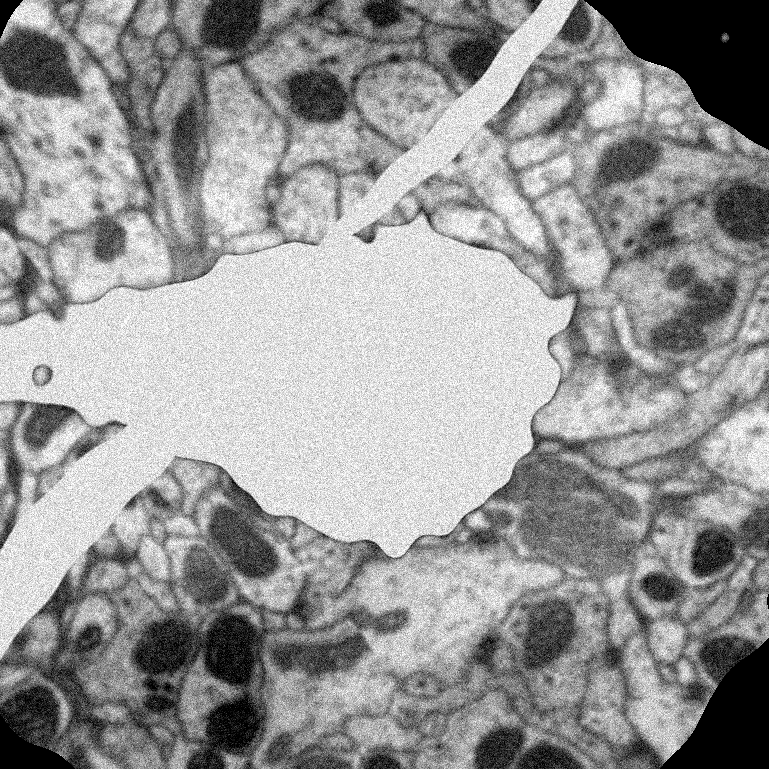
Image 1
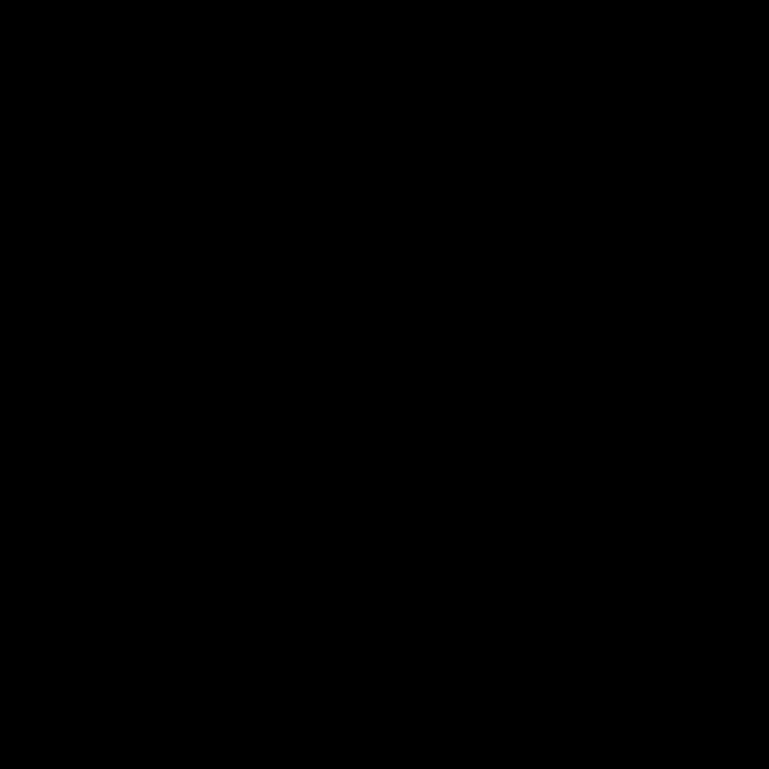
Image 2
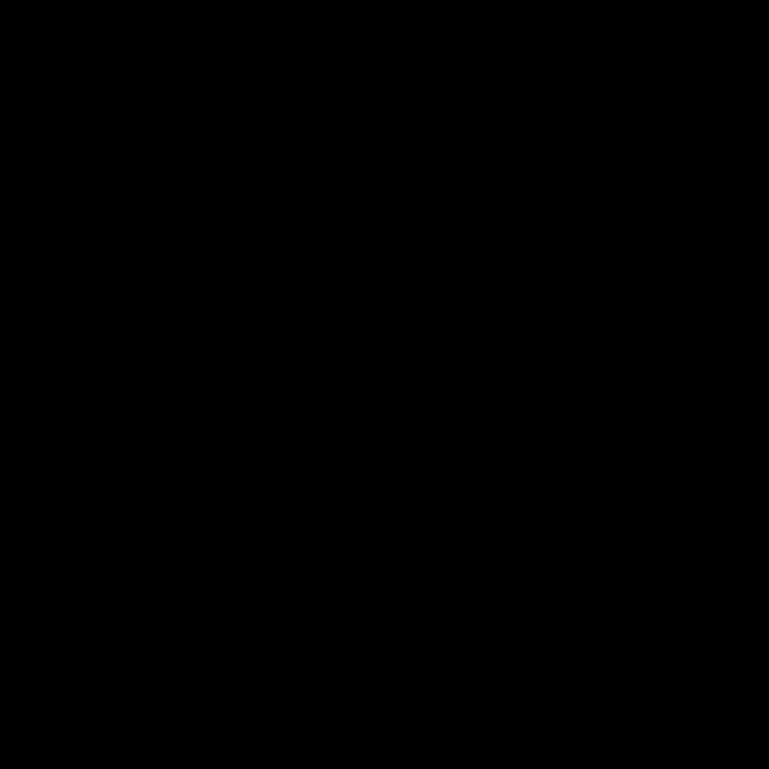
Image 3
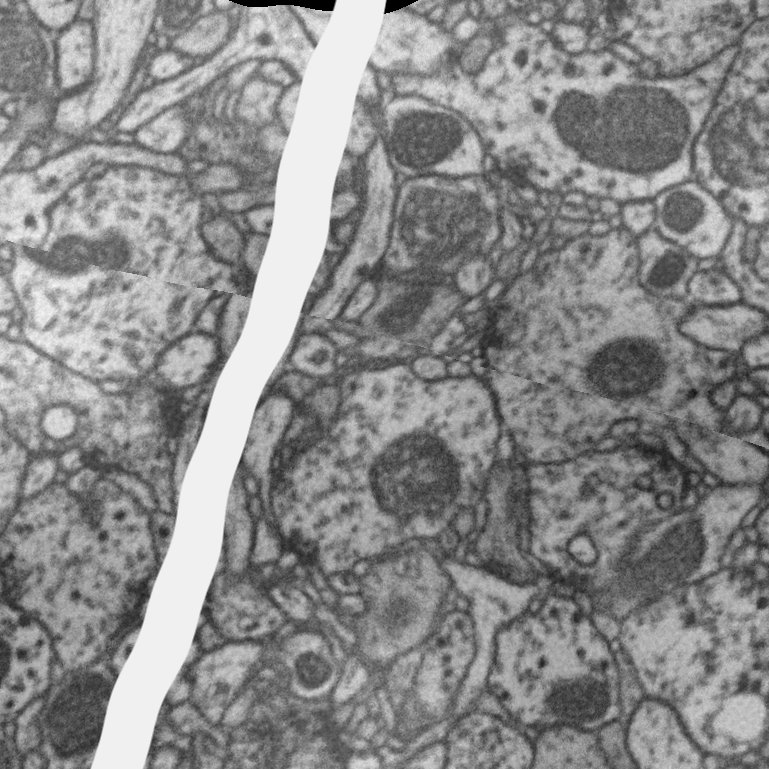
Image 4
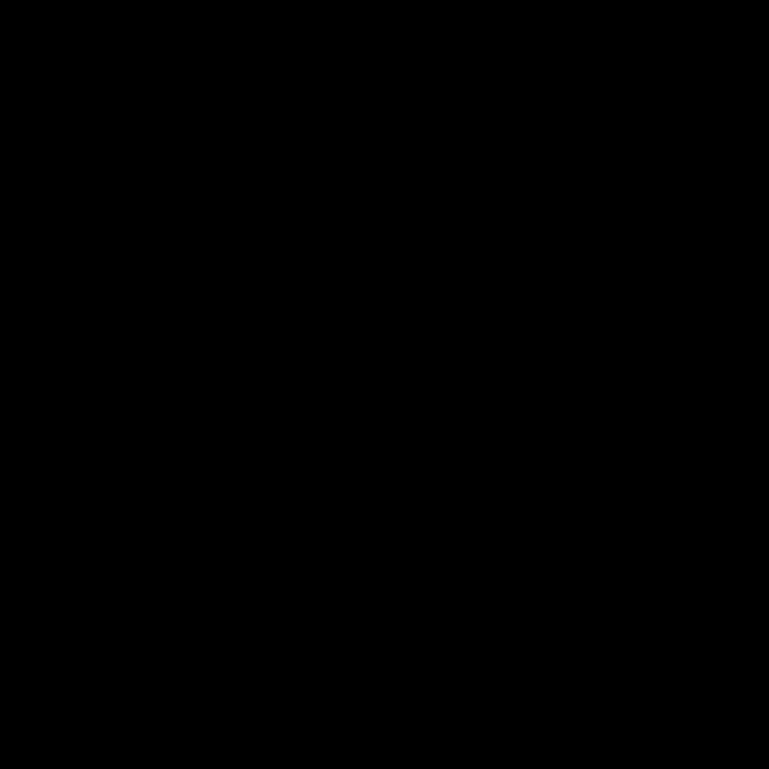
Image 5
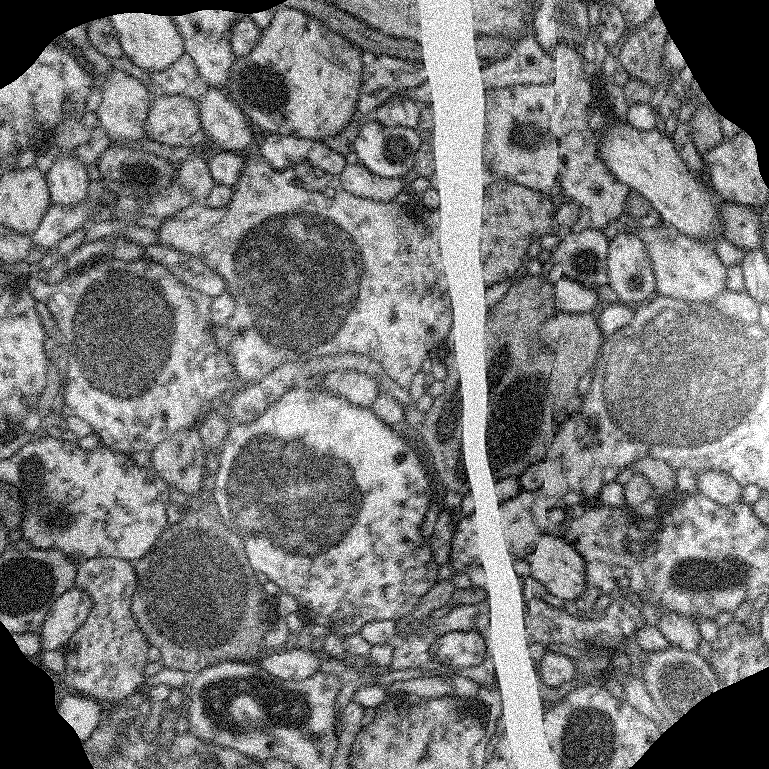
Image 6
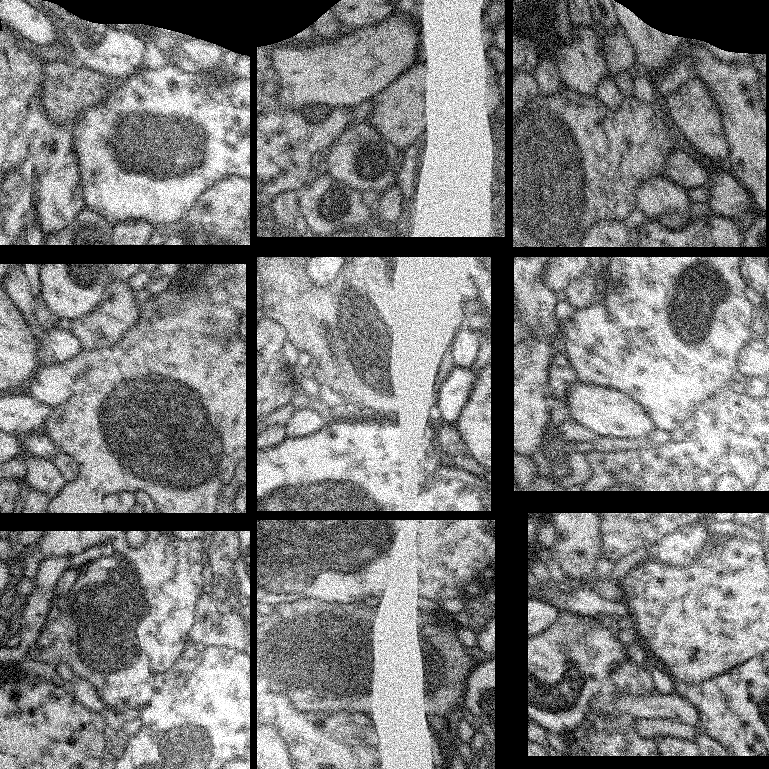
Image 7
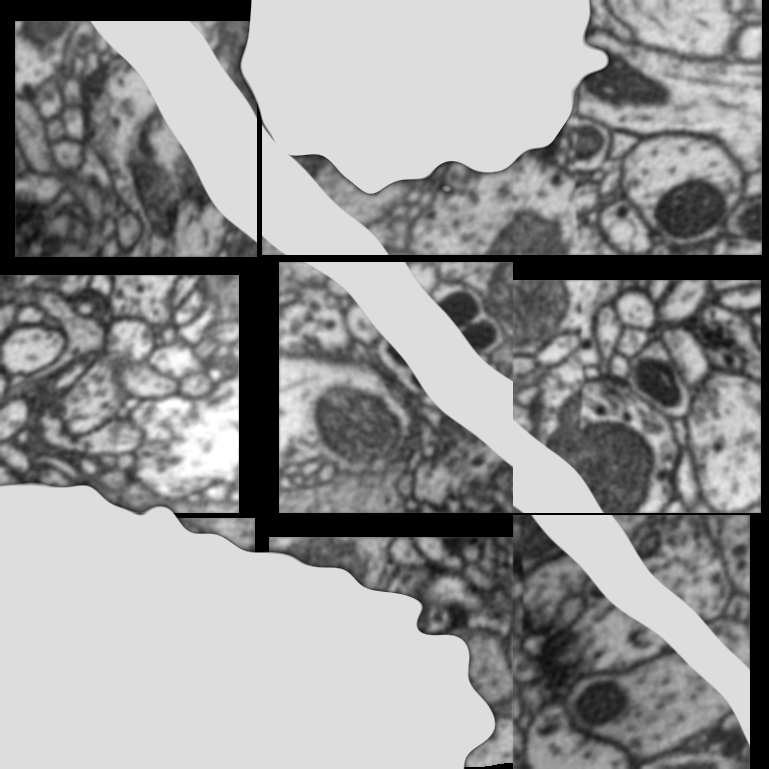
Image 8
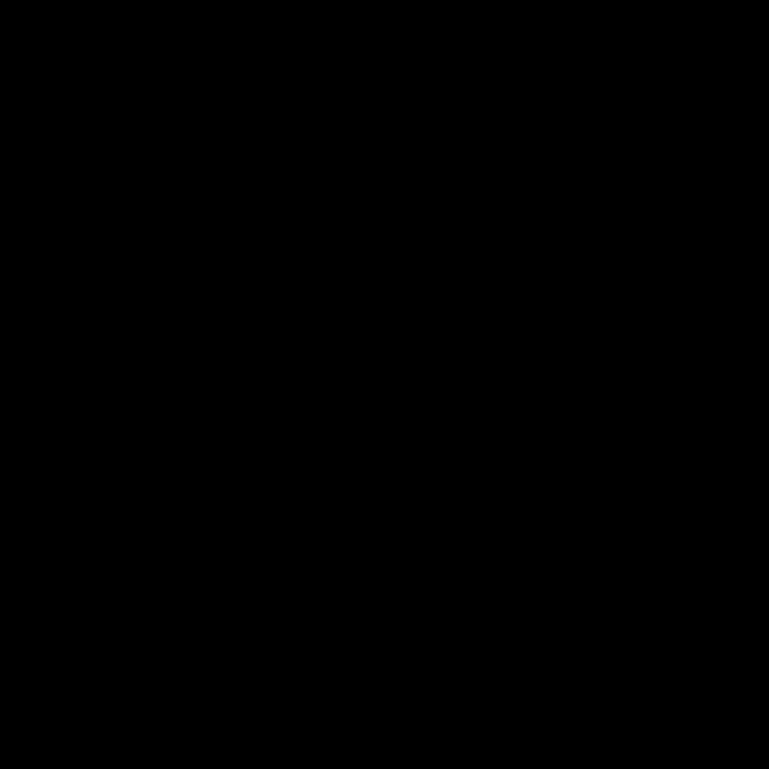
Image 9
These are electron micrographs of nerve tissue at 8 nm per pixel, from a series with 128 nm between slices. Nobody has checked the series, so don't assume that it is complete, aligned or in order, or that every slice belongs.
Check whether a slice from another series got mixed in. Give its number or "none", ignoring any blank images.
1

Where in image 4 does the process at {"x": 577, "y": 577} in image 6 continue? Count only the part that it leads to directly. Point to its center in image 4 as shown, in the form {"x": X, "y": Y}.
{"x": 189, "y": 363}

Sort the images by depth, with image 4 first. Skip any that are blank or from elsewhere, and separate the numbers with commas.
4, 7, 6, 8

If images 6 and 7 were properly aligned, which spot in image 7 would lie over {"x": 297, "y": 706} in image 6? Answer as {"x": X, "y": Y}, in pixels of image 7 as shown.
{"x": 578, "y": 640}

